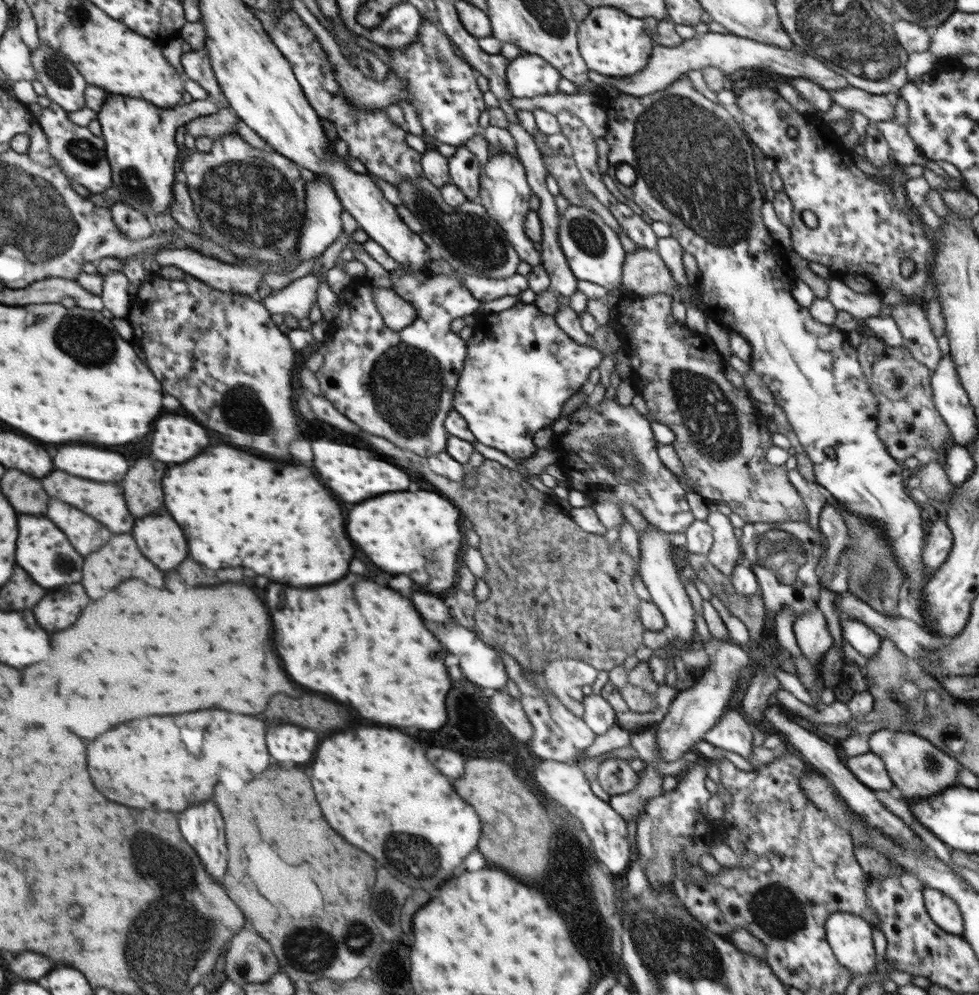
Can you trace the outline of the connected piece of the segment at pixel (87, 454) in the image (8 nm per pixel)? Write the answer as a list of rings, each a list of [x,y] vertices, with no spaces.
[[[64,446],[56,452],[54,462],[58,462],[58,470],[96,482],[120,482],[128,472],[128,462],[122,454],[88,446]]]

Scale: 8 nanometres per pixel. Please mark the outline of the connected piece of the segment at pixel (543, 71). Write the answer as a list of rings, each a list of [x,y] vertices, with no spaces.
[[[522,53],[508,63],[506,78],[512,96],[534,98],[558,91],[561,72],[535,54]]]

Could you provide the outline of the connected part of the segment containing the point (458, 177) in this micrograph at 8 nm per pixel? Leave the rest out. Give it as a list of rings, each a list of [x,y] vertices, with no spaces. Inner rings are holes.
[[[465,146],[458,147],[454,156],[448,160],[452,183],[470,201],[479,197],[481,163]]]

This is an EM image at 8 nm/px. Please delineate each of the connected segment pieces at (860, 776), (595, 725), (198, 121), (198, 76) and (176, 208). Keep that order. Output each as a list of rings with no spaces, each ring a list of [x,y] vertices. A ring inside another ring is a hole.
[[[872,751],[848,758],[845,766],[856,779],[875,792],[894,791],[893,782],[886,771],[884,761]]]
[[[602,694],[584,695],[581,703],[584,707],[582,719],[596,735],[604,734],[616,723],[616,713]]]
[[[228,108],[220,109],[216,114],[208,116],[199,116],[190,122],[187,122],[187,132],[195,139],[199,137],[210,137],[216,140],[223,134],[234,134],[236,132],[236,124],[239,118],[232,114]]]
[[[207,48],[187,52],[181,57],[181,64],[185,70],[186,79],[198,82],[212,98],[220,101],[225,100],[225,96],[214,76]]]
[[[178,170],[178,174],[176,174],[173,191],[175,192],[174,203],[168,207],[172,218],[185,230],[199,234],[201,232],[201,220],[194,212],[186,177],[182,170]]]

